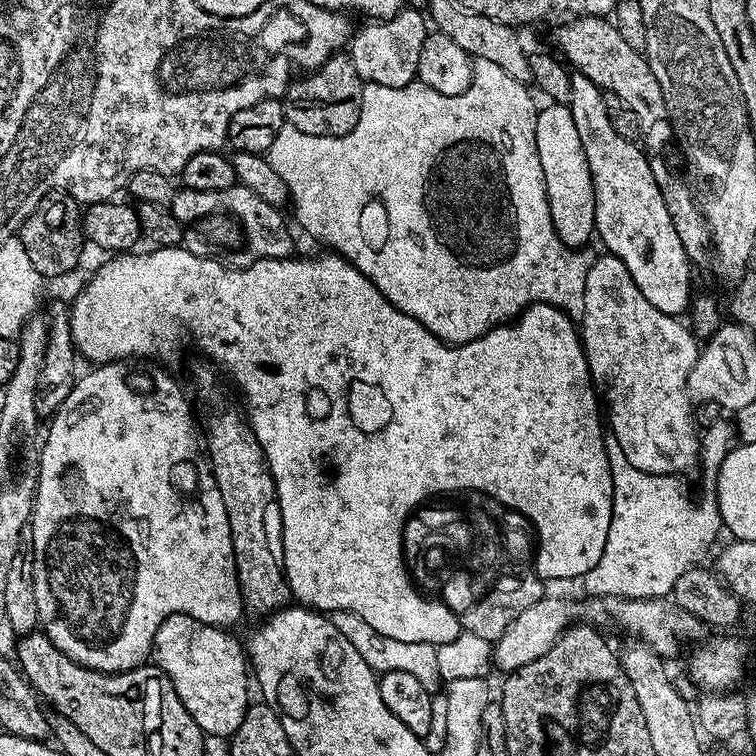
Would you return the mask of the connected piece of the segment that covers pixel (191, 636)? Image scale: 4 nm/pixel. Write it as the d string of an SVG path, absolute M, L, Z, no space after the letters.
M179 612L164 619L162 626L158 626L152 643L152 656L156 667L168 675L190 718L194 718L194 722L198 722L198 726L207 735L225 738L232 737L238 726L242 726L242 718L250 703L250 661L246 655L246 648L228 632L231 631L227 627L208 624L205 620L190 618L184 612Z

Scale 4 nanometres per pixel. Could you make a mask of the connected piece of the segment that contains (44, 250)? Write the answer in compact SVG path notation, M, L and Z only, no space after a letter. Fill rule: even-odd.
M49 192L38 202L38 206L26 218L26 222L20 227L19 238L22 246L26 246L26 255L30 257L30 263L34 270L38 270L41 278L48 276L64 276L76 268L80 260L80 247L85 247L84 225L82 223L82 205L76 201L76 197L69 196L67 192Z

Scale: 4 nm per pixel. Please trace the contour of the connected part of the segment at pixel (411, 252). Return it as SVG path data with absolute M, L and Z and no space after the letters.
M506 70L496 72L496 76L500 76L500 84L492 88L492 92L496 92L496 104L488 104L488 100L492 100L492 92L484 92L484 84L492 84L492 80L480 80L480 84L476 84L476 92L468 88L457 96L443 96L419 82L406 86L378 86L365 83L362 90L360 117L354 130L350 130L350 134L345 136L302 134L302 130L286 122L282 130L278 130L278 138L270 142L266 153L266 158L270 166L274 166L278 178L286 182L290 208L296 211L297 222L314 239L321 240L325 244L323 246L325 249L344 257L363 276L370 278L370 282L374 282L374 286L378 286L382 295L398 310L410 314L410 318L426 326L430 334L451 345L465 344L485 336L497 324L506 324L515 320L531 304L552 304L573 318L578 318L584 313L586 274L590 256L587 256L584 250L563 244L559 234L554 230L548 199L544 193L542 168L536 168L536 163L540 159L538 152L532 152L532 147L536 145L538 104L532 101L534 96L531 91L520 92L520 88L516 88L516 80L512 84L504 84L505 75Z

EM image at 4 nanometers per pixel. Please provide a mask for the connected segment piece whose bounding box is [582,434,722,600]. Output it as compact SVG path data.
M610 434L605 435L604 445L614 482L610 534L598 566L582 577L582 584L592 598L619 596L626 600L654 600L671 597L674 582L678 582L686 570L697 567L703 561L700 559L715 542L716 535L722 532L720 517L717 512L700 510L697 497L692 496L684 481L687 479L676 474L663 476L657 472L643 472L638 470L638 466L630 466L630 462L626 462L626 454L622 454L622 446L618 446L618 438Z

